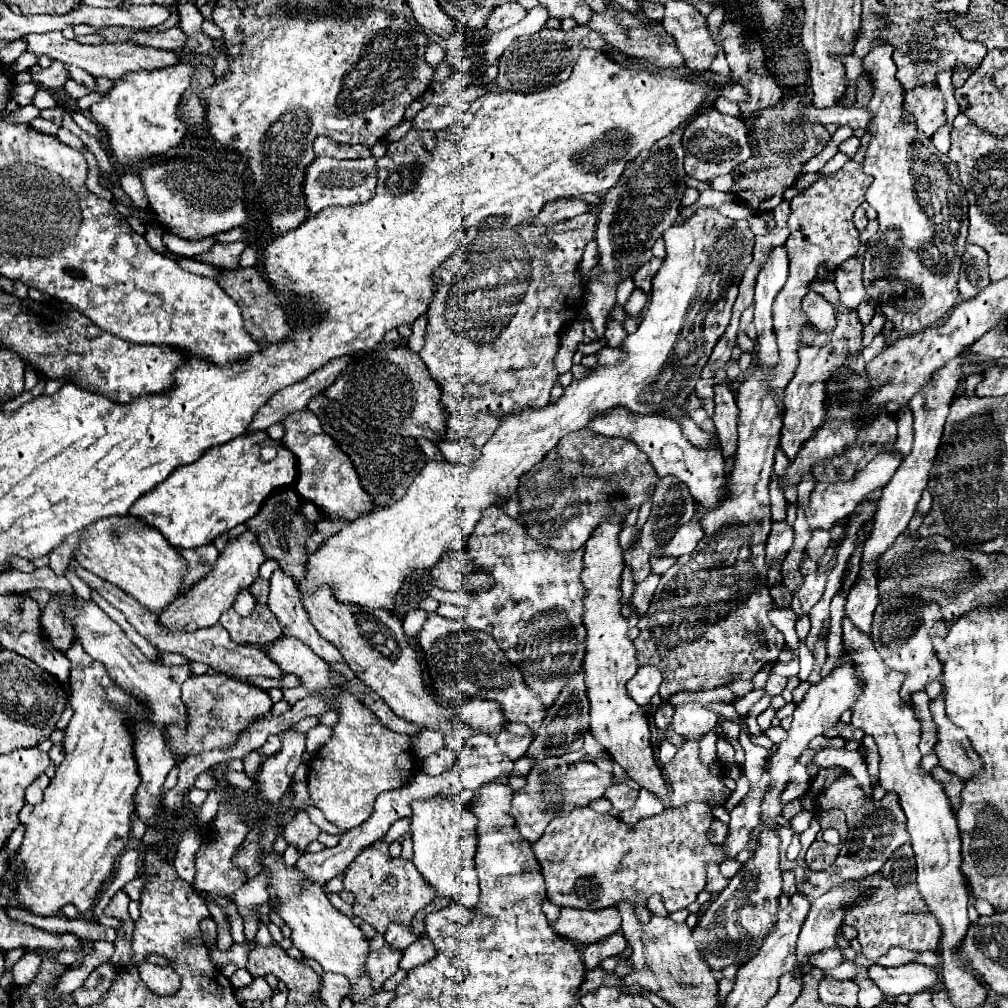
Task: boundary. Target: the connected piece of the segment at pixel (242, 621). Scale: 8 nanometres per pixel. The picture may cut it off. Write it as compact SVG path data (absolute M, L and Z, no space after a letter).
M254 581L250 585L250 593L256 599L256 607L250 613L250 617L241 617L233 608L224 612L219 623L228 629L230 639L234 643L250 643L250 645L264 645L268 641L274 641L280 637L280 625L274 617L274 613L268 611L266 599L268 599L268 581Z

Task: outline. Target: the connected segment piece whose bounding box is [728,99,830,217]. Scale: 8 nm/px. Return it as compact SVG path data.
M782 99L768 109L760 109L760 113L752 117L752 127L744 121L748 135L754 137L754 141L758 143L758 151L748 161L744 161L744 165L738 165L730 173L734 177L734 185L728 193L732 193L738 203L748 207L754 217L760 213L768 213L776 205L780 205L784 199L784 191L792 187L792 183L798 179L804 163L816 157L830 141L826 127L806 121L802 109L804 105L798 99Z

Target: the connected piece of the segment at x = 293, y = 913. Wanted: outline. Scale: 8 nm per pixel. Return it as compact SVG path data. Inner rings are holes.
M262 853L260 863L264 869L268 869L270 881L268 881L268 895L272 903L272 911L276 911L282 921L292 929L292 943L298 947L306 959L312 959L322 965L324 971L330 973L342 973L352 983L352 1001L360 1003L372 995L370 977L362 973L362 967L368 957L370 941L364 939L362 931L338 909L332 907L328 901L324 889L320 885L312 885L304 877L304 873L298 871L298 867L284 865L284 859L274 853Z

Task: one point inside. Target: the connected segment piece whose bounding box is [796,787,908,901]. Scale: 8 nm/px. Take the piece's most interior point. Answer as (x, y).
(876, 829)

